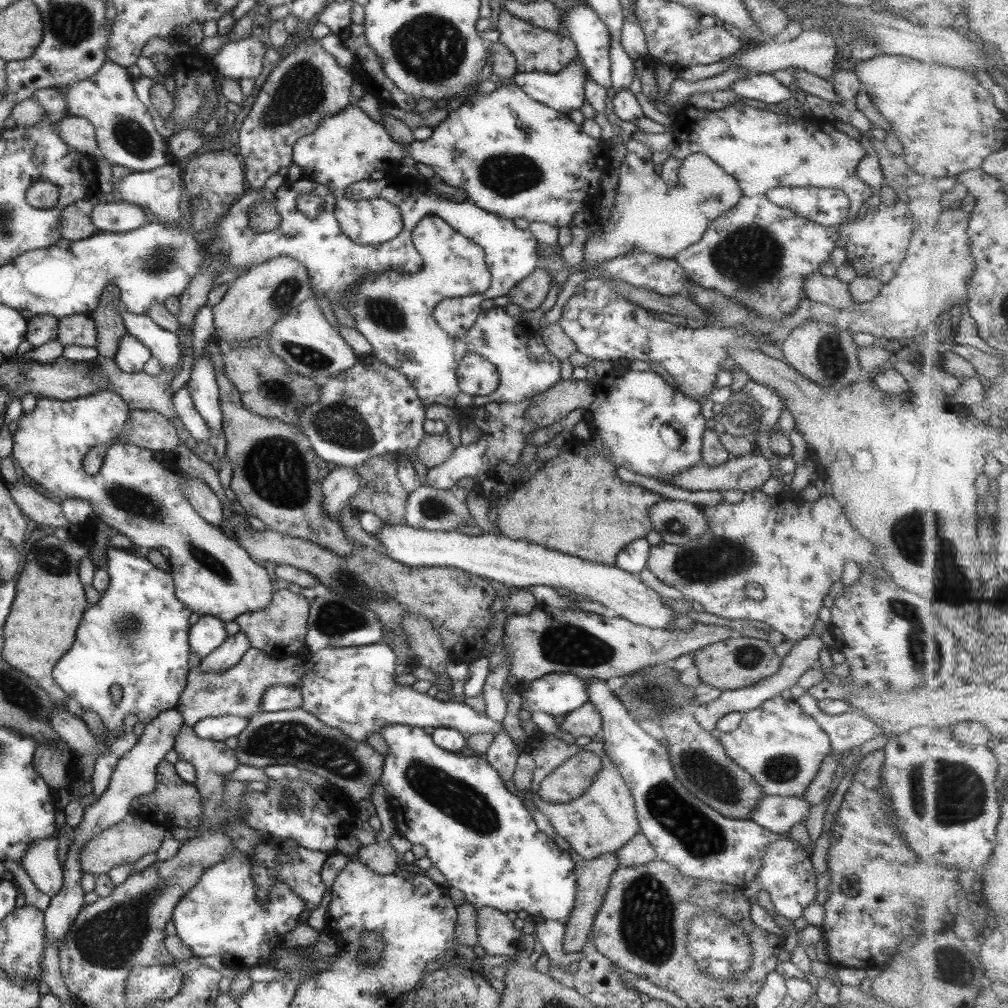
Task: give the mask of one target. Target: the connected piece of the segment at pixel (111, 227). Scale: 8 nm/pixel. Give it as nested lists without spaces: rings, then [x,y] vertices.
[[[123,201],[97,203],[91,211],[91,222],[96,232],[127,232],[139,228],[147,218],[143,207],[132,205]]]

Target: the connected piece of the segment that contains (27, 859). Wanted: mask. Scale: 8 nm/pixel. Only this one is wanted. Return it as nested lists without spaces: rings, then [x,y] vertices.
[[[54,836],[35,841],[23,854],[21,868],[28,874],[35,888],[50,896],[62,885],[62,866],[57,860],[57,841]]]

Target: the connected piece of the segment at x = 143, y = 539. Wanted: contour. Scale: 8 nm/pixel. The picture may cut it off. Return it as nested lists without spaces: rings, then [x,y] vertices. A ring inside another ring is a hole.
[[[98,377],[98,382],[98,392],[71,400],[37,397],[33,410],[23,411],[16,421],[11,460],[19,464],[32,484],[39,484],[51,496],[59,498],[60,502],[70,498],[84,500],[91,507],[92,514],[105,526],[129,539],[129,546],[137,546],[141,551],[166,548],[169,551],[169,574],[175,584],[175,598],[191,613],[231,622],[241,614],[263,610],[269,604],[273,592],[269,574],[257,566],[241,546],[237,546],[219,528],[205,522],[193,510],[182,493],[186,474],[177,467],[172,451],[145,450],[116,440],[129,410],[110,388],[106,388],[106,379]],[[97,445],[103,446],[105,453],[99,472],[89,476],[85,474],[81,462],[88,449]]]

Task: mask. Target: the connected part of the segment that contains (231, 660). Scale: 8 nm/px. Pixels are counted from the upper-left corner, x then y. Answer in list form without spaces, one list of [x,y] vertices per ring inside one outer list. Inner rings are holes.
[[[239,631],[225,637],[225,640],[205,655],[205,658],[200,660],[199,670],[203,674],[207,672],[223,672],[226,669],[235,666],[239,662],[239,658],[250,647],[249,639]]]

